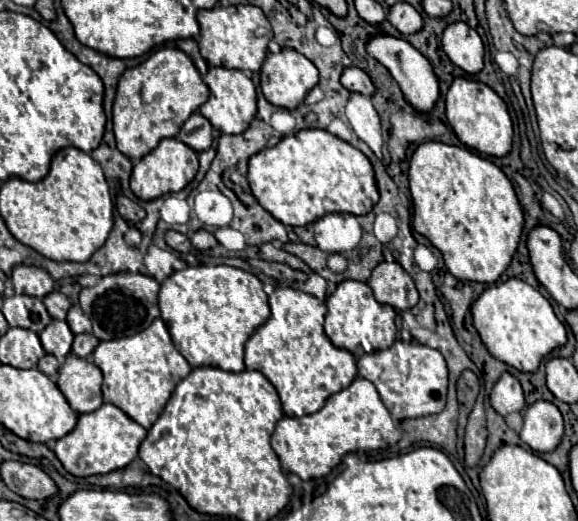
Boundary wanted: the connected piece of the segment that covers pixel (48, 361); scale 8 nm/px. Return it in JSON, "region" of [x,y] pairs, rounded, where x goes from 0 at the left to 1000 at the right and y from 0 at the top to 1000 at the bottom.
{"region":[[[78,681],[74,689],[67,689],[67,712],[74,712],[88,731],[99,731],[99,712],[102,712],[102,697],[92,681]]]}

